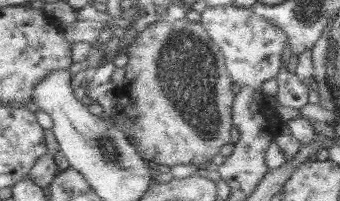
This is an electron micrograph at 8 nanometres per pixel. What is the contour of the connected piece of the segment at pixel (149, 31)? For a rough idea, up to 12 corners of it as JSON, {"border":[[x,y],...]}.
{"border":[[200,21],[124,53],[110,124],[161,169],[232,141],[233,79]]}

